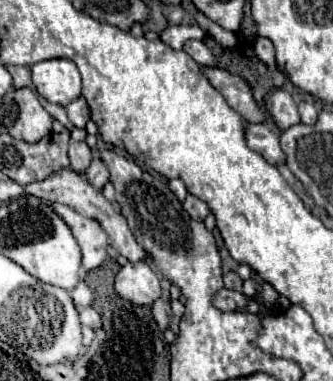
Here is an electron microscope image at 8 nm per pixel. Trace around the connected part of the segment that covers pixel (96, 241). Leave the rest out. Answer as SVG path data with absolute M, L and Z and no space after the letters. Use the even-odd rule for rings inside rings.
M53 203L51 207L71 227L71 231L73 231L79 247L81 247L81 253L83 253L83 269L91 271L91 269L99 267L107 259L107 245L109 245L107 235L103 233L101 225L95 219L89 219L89 217L75 213L67 205Z

